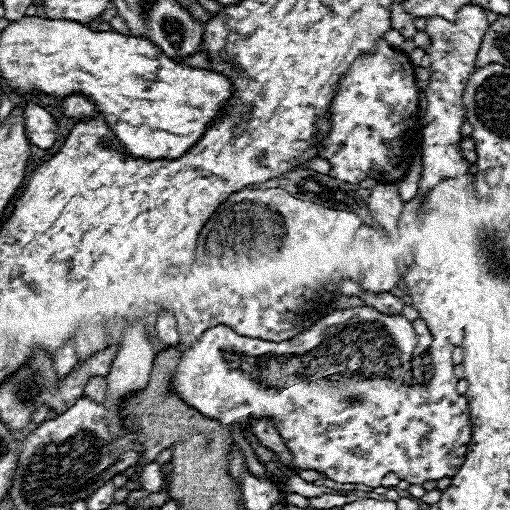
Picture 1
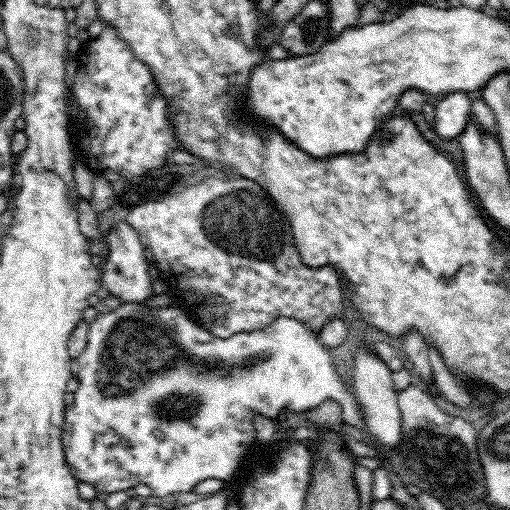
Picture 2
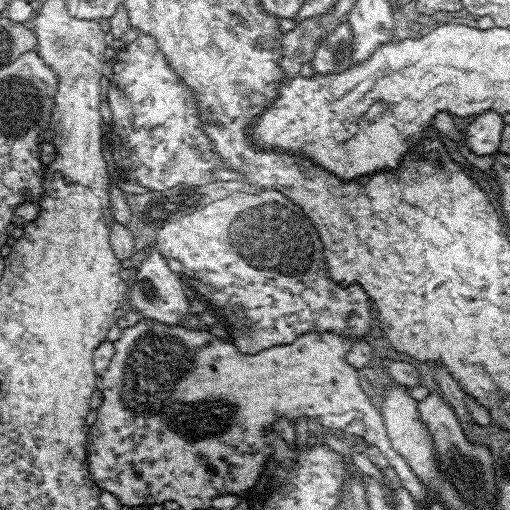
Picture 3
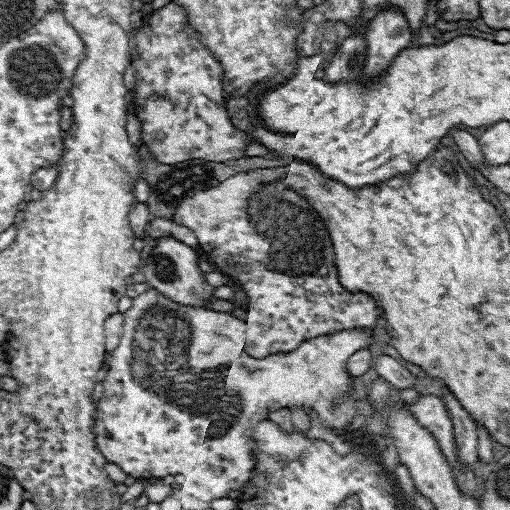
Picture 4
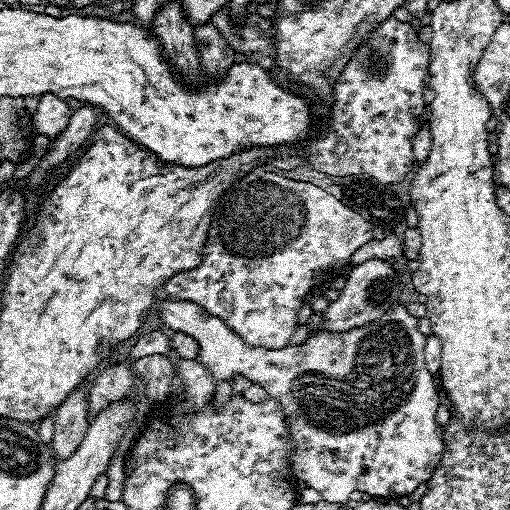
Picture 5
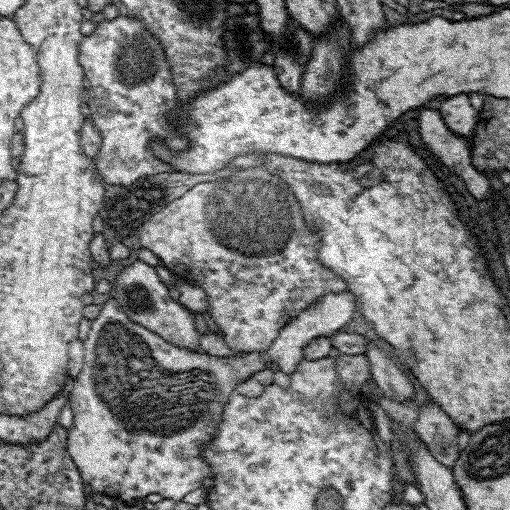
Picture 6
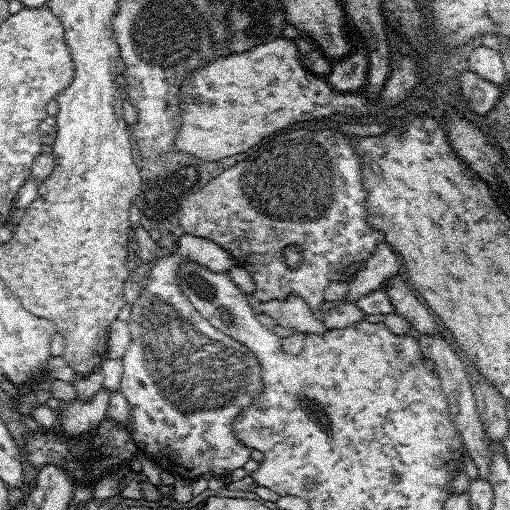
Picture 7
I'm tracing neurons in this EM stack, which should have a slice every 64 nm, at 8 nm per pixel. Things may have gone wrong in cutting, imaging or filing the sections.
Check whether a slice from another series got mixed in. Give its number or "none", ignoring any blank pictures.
none

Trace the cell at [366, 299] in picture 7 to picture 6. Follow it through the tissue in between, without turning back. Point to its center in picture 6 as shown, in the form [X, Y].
[355, 344]

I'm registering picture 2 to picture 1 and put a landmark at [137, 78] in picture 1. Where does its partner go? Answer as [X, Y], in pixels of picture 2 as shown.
[350, 70]

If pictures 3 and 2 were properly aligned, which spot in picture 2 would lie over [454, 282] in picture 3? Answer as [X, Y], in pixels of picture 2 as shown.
[427, 263]

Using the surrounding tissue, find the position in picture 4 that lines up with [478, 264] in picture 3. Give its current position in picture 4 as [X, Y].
[486, 273]

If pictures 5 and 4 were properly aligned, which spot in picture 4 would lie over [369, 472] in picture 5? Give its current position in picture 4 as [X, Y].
[168, 456]

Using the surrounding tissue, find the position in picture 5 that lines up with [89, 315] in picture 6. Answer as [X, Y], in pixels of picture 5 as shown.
[420, 315]

